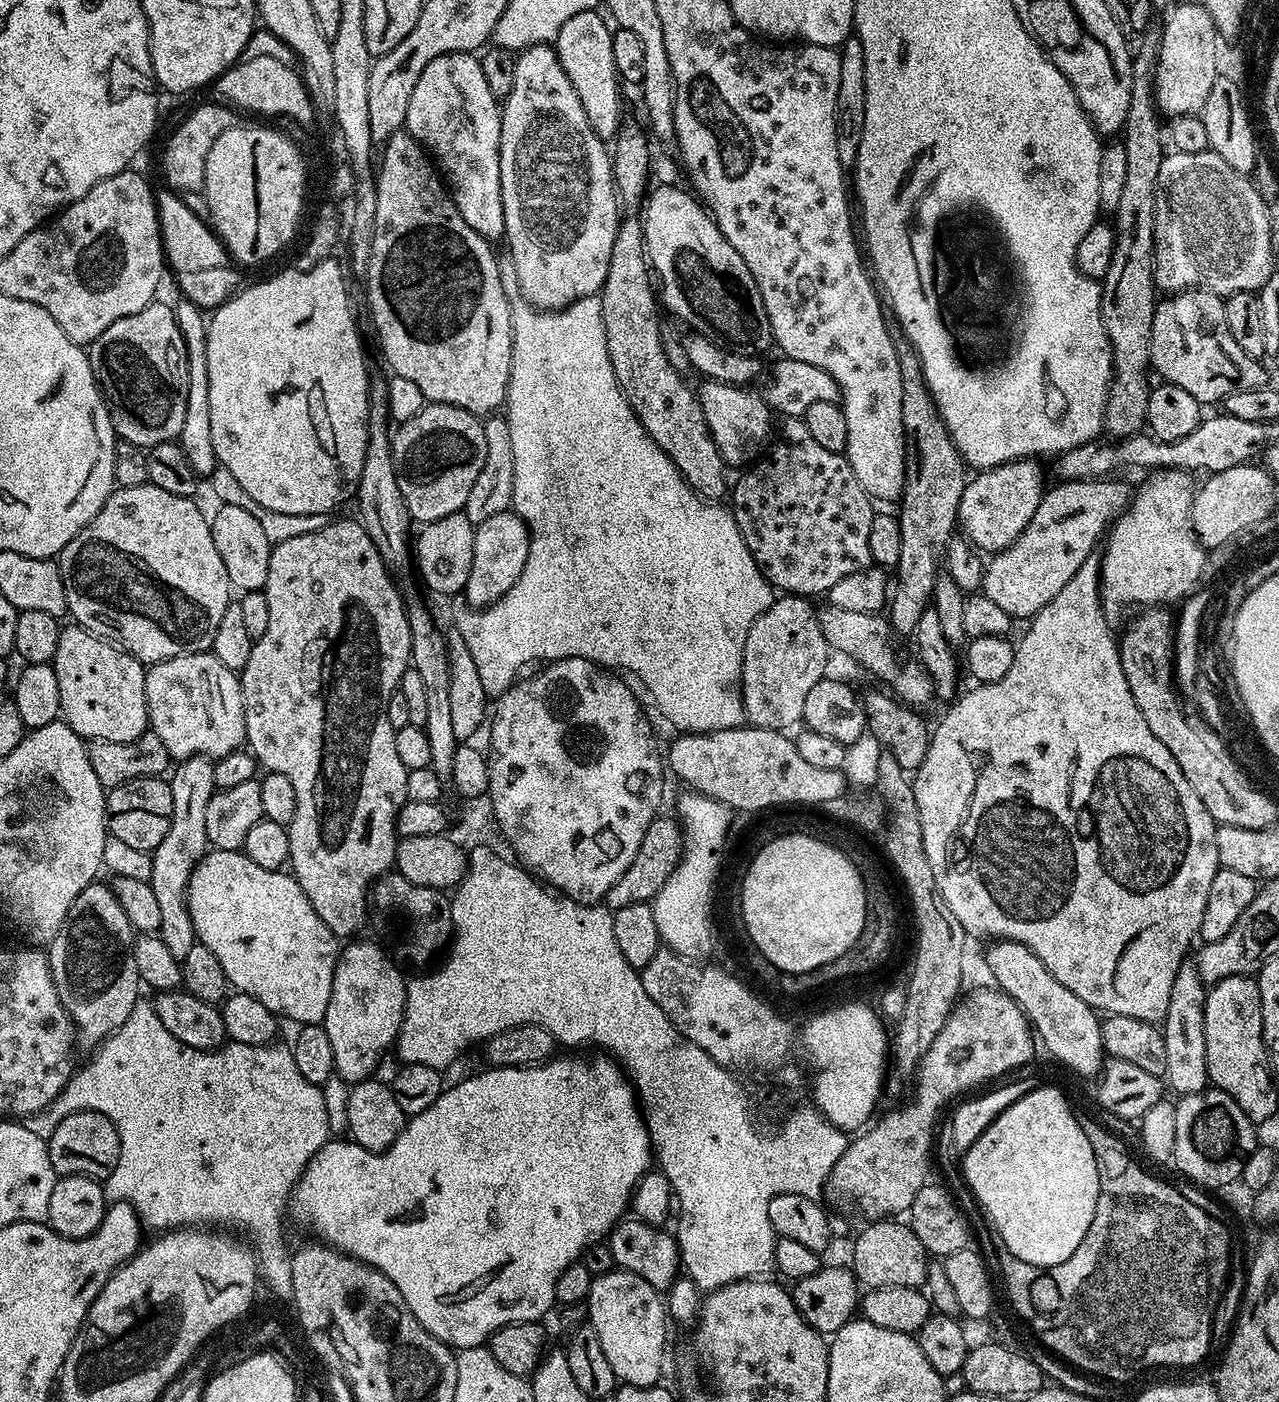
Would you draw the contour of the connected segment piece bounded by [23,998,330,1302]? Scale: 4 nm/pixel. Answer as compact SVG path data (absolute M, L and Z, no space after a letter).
M141 998L137 1000L134 1010L130 1010L130 1018L126 1018L126 1022L118 1026L118 1030L114 1030L106 1039L100 1041L95 1049L96 1057L81 1072L79 1069L73 1075L62 1090L62 1094L50 1106L27 1117L23 1123L26 1130L31 1130L33 1134L38 1134L38 1138L48 1141L54 1134L58 1122L62 1122L62 1118L67 1113L97 1112L110 1118L110 1122L114 1122L114 1130L118 1130L120 1157L118 1166L114 1166L107 1180L103 1181L104 1194L109 1201L114 1204L118 1202L131 1204L140 1215L141 1225L148 1227L149 1224L152 1228L160 1228L156 1230L180 1230L185 1226L220 1226L216 1224L237 1224L240 1228L248 1228L249 1234L256 1239L254 1255L258 1261L258 1276L263 1287L265 1284L278 1299L288 1302L292 1299L294 1282L292 1281L290 1247L288 1248L284 1242L284 1212L286 1216L290 1197L300 1176L304 1173L305 1166L310 1162L310 1158L314 1158L314 1154L318 1154L318 1150L322 1150L322 1146L330 1138L330 1133L326 1122L326 1098L323 1087L306 1082L306 1078L298 1074L298 1066L294 1066L291 1047L279 1048L278 1045L279 1043L276 1042L258 1046L228 1042L219 1048L212 1049L211 1052L191 1048L178 1042L178 1038L174 1038L174 1034L170 1034L170 1030L162 1026L162 1018L158 1018L155 1003L151 999Z

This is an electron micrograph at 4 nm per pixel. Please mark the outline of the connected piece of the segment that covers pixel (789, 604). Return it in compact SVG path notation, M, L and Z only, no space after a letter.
M780 594L750 626L740 671L739 689L747 723L775 732L795 729L803 721L810 689L825 679L830 649L820 629L813 601L802 596Z

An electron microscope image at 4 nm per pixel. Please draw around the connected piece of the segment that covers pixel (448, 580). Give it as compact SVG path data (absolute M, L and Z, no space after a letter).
M463 510L454 514L446 514L446 518L438 518L434 522L423 525L419 529L420 537L414 540L414 568L420 571L424 584L432 592L440 596L452 596L463 593L466 586L466 578L470 578L470 562L474 562L474 534L476 525L470 522L470 518Z

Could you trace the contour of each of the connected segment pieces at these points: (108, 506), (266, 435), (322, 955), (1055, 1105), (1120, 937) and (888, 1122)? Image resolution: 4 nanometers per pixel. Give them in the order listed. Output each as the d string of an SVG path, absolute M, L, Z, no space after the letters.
M150 483L129 488L117 487L112 491L106 498L102 510L98 510L96 517L61 550L58 563L71 619L88 632L94 633L95 636L103 636L105 640L123 648L145 665L157 664L160 660L169 660L182 654L209 651L214 642L214 634L218 631L218 621L222 619L222 614L230 602L230 596L228 596L230 583L227 578L226 565L222 562L217 547L214 546L211 523L206 518L202 518L202 510L198 510L195 499L170 494L167 490L162 490Z
M326 259L305 272L280 272L253 288L245 287L221 308L215 309L208 320L206 370L210 370L210 435L214 438L214 454L219 467L234 474L235 481L255 502L281 514L335 513L339 504L355 497L356 486L362 478L362 462L366 462L370 375L364 361L364 348L360 345L360 332L356 329L356 316L352 313L352 300L348 297L348 284L344 281L343 270L334 261Z
M212 850L200 861L199 866L190 878L188 883L188 909L190 910L190 918L194 922L197 941L207 946L218 958L218 962L222 962L222 970L226 970L226 978L235 991L245 992L254 998L258 998L258 1002L262 1002L262 1006L266 1006L276 1013L277 1017L289 1016L290 1019L297 1020L297 1025L320 1024L323 1021L334 982L334 970L338 959L338 938L329 930L326 922L322 922L322 918L318 918L314 906L310 906L310 902L304 891L298 886L295 876L284 870L275 872L262 870L262 866L250 862L250 858L246 858L243 851Z
M1039 1086L1005 1109L965 1153L962 1171L991 1227L998 1230L1010 1253L1027 1266L1055 1268L1066 1262L1078 1250L1078 1242L1086 1238L1100 1193L1096 1155L1090 1150L1090 1138L1082 1134L1080 1116L1072 1113L1058 1089Z
M1099 555L1088 556L1086 562L1078 566L1078 574L1032 617L1020 644L1018 640L1015 645L1014 666L1010 666L1003 678L998 678L998 682L976 684L973 692L947 705L948 713L931 729L926 758L922 758L911 777L912 793L914 802L918 802L922 842L926 846L926 858L930 858L930 870L934 870L934 882L938 882L946 906L950 906L950 914L962 922L969 937L992 936L988 938L1018 942L1030 949L1066 990L1074 990L1074 994L1097 1013L1129 1016L1156 1024L1163 1021L1166 1014L1174 974L1178 974L1178 966L1182 966L1189 955L1192 939L1199 937L1210 882L1214 882L1214 874L1222 866L1216 845L1218 825L1206 806L1202 806L1202 798L1198 798L1190 782L1186 782L1182 770L1178 770L1174 754L1154 738L1150 726L1146 726L1146 718L1142 718L1142 710L1138 710L1134 702L1134 694L1130 694L1126 674L1122 674L1120 646L1114 632L1112 636L1109 613L1102 599L1100 562Z
M989 986L989 988L980 988L977 992L972 992L968 997L966 996L967 995L965 995L963 999L953 1007L952 1013L950 1013L947 1022L944 1023L942 1030L938 1034L938 1038L934 1038L934 1042L930 1046L930 1050L926 1050L924 1059L920 1062L918 1075L914 1080L914 1083L916 1083L916 1097L913 1098L912 1104L908 1104L905 1108L898 1108L894 1112L888 1113L886 1116L882 1117L880 1121L877 1119L867 1130L861 1131L855 1138L849 1139L848 1145L846 1146L846 1154L842 1154L842 1158L838 1158L838 1163L835 1164L834 1170L830 1170L828 1180L824 1183L823 1199L827 1201L829 1205L832 1203L838 1211L853 1212L856 1216L864 1215L865 1217L863 1219L868 1222L879 1220L881 1218L896 1218L901 1215L899 1212L907 1213L914 1202L914 1194L918 1194L918 1190L922 1190L922 1186L929 1183L928 1155L931 1157L934 1152L934 1137L938 1132L938 1123L936 1124L936 1119L939 1118L940 1111L943 1110L944 1104L950 1103L955 1096L960 1098L965 1094L971 1093L971 1088L976 1088L979 1084L984 1084L987 1080L994 1079L995 1076L1004 1076L1007 1072L1012 1072L1015 1068L1022 1067L1023 1064L1031 1058L1032 1040L1034 1044L1033 1029L1030 1027L1028 1018L1024 1015L1024 1011L1022 1011L1022 1009L1019 1008L1019 1006L1017 1006L1017 1004L1013 1002L1006 993L997 990L995 987Z

